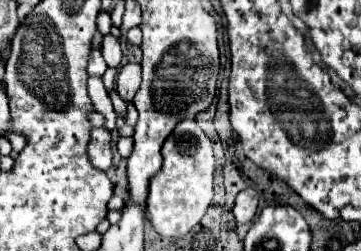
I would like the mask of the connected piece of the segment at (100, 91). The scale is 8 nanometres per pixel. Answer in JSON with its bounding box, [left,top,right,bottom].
[89,78,115,132]

